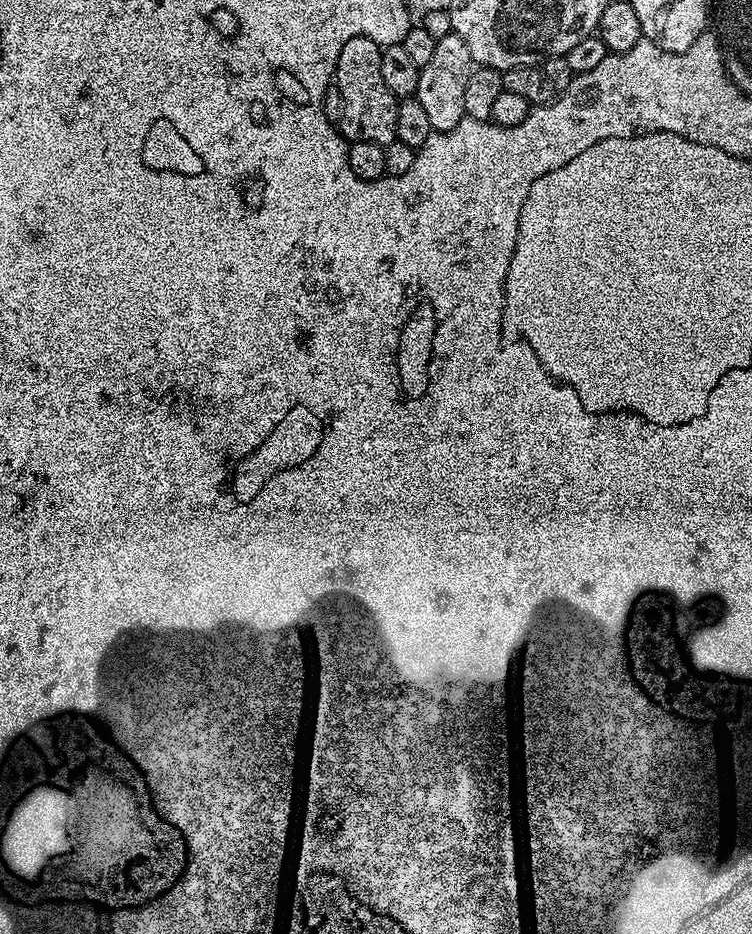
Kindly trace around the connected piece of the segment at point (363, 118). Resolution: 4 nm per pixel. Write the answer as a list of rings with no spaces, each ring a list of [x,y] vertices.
[[[365,36],[350,38],[346,46],[342,46],[342,54],[335,57],[336,75],[334,83],[338,86],[338,94],[342,94],[342,118],[338,125],[340,135],[349,142],[374,142],[375,144],[388,144],[396,139],[396,123],[398,110],[396,105],[398,97],[390,94],[386,82],[382,79],[382,44],[380,40],[371,40]]]

